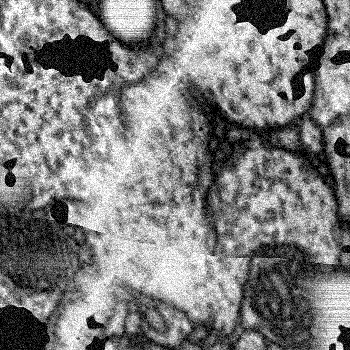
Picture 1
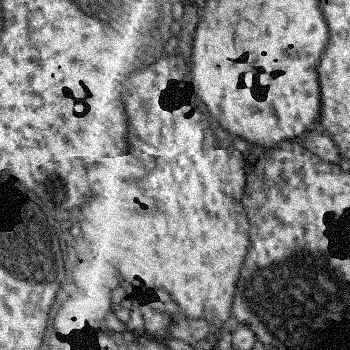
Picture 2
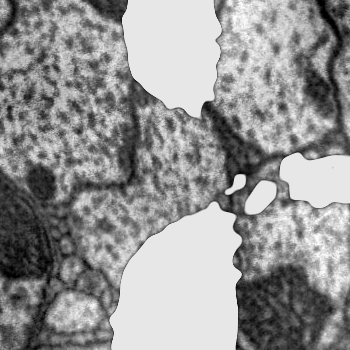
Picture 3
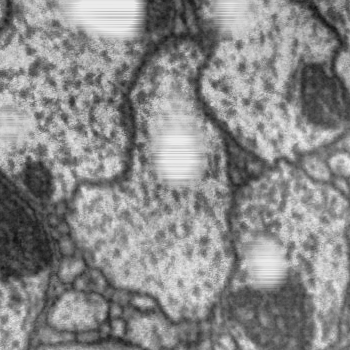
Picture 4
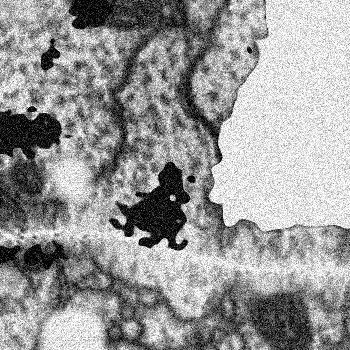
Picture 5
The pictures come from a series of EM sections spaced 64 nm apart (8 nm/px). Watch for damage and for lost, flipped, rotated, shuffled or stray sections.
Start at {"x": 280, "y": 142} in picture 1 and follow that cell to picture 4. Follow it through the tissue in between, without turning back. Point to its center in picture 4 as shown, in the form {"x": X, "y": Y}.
{"x": 315, "y": 167}

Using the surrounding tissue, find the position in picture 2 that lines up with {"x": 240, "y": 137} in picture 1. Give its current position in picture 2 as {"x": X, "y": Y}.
{"x": 243, "y": 143}

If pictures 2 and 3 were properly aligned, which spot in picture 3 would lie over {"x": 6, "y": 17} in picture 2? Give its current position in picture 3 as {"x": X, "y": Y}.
{"x": 22, "y": 7}

